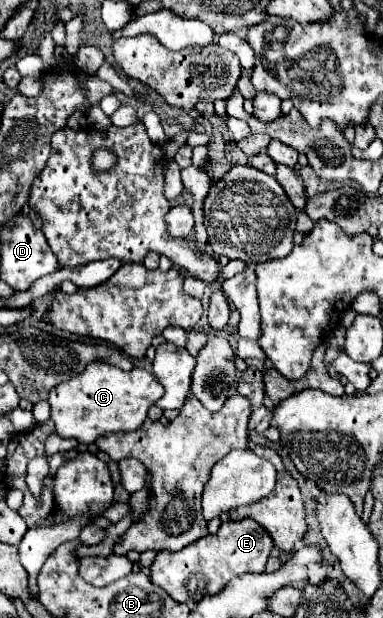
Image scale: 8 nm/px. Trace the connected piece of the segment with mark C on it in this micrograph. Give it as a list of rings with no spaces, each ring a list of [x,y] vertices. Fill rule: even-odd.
[[[92,363],[84,373],[56,385],[48,397],[52,421],[60,437],[74,437],[80,443],[94,443],[106,433],[136,431],[148,417],[148,409],[164,395],[164,387],[156,377],[140,367],[132,371],[116,369],[108,363]]]

